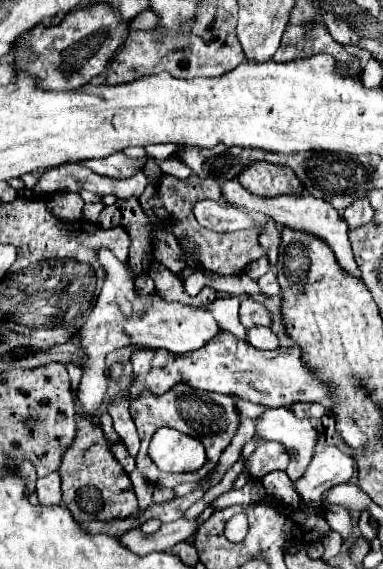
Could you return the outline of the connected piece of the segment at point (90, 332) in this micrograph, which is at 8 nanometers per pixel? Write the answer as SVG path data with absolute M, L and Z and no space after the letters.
M108 248L98 250L98 260L104 268L104 284L96 306L92 308L86 324L80 328L80 344L86 352L84 376L78 386L78 402L82 404L80 410L86 416L92 416L94 410L102 404L102 398L108 390L106 378L106 364L104 358L114 348L122 348L128 344L146 346L146 348L164 348L174 354L186 354L192 350L202 348L210 342L222 328L216 324L214 316L206 310L194 310L180 302L164 302L156 292L152 294L138 294L134 284L134 274L126 262L118 260Z

